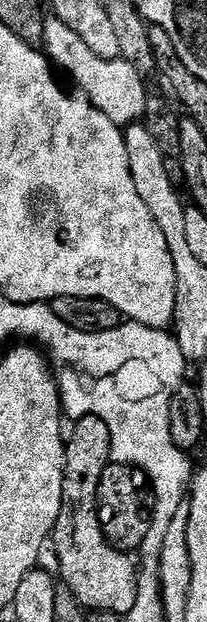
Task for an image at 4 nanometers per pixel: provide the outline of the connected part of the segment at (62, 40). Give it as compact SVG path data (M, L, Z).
M54 18L46 21L42 47L45 49L48 61L60 73L68 72L75 79L76 86L83 91L80 93L91 101L93 107L101 110L101 114L105 114L109 122L126 126L144 119L149 89L143 85L144 77L135 65L122 58L106 60L93 54L93 50L85 46L85 41L78 34L73 34L73 30L65 26L65 22Z

